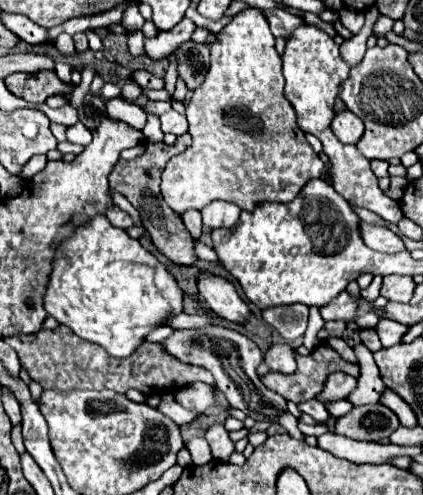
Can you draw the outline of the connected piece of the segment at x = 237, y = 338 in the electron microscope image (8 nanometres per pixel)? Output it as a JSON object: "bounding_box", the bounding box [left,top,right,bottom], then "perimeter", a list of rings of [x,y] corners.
{"bounding_box":[163,326,305,442],"perimeter":[[[221,326],[213,328],[197,328],[197,330],[177,330],[173,336],[163,340],[169,354],[177,356],[179,360],[195,366],[207,368],[215,376],[217,388],[227,396],[229,404],[255,420],[271,420],[281,424],[287,434],[299,442],[305,442],[305,434],[299,430],[299,420],[287,410],[287,400],[277,396],[275,392],[267,390],[257,376],[257,368],[263,362],[263,354],[259,346],[247,338],[245,334]]]}

